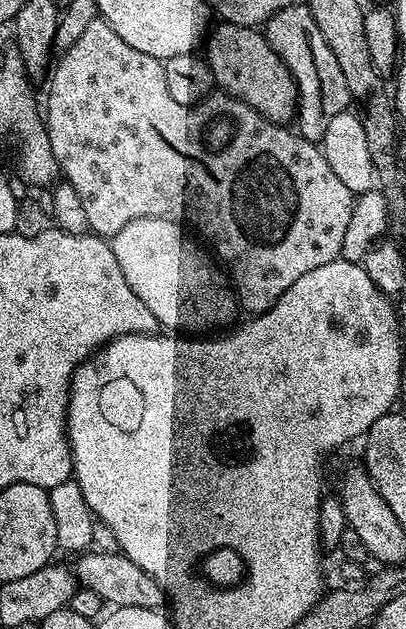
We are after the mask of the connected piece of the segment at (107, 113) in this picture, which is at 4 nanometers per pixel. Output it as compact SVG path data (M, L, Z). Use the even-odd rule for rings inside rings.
M98 19L87 23L79 39L75 39L75 43L71 43L71 47L64 50L60 56L56 58L48 74L48 77L50 76L49 94L43 97L43 120L47 135L51 139L51 151L57 160L60 176L69 181L71 187L75 187L79 199L83 199L83 211L87 215L87 223L96 236L111 239L119 231L123 231L123 227L127 227L131 219L144 217L167 219L178 222L190 230L198 229L213 244L214 251L221 256L220 264L227 270L232 284L237 288L235 296L240 308L244 312L246 309L246 314L249 315L266 313L283 295L283 291L287 291L287 287L291 287L291 283L297 282L302 275L307 275L307 271L315 271L315 267L323 267L323 263L331 263L341 257L343 234L347 231L347 223L351 223L355 194L347 189L346 184L335 175L334 171L331 171L331 166L324 158L320 144L309 141L292 128L268 121L262 113L224 91L210 93L197 105L175 103L174 97L167 91L167 82L163 76L163 62L151 55L143 55L143 51L135 51L135 47L123 43L123 39L119 39L119 35L111 31L106 21ZM218 119L223 119L232 129L232 133L225 145L212 148L207 144L206 130Z

